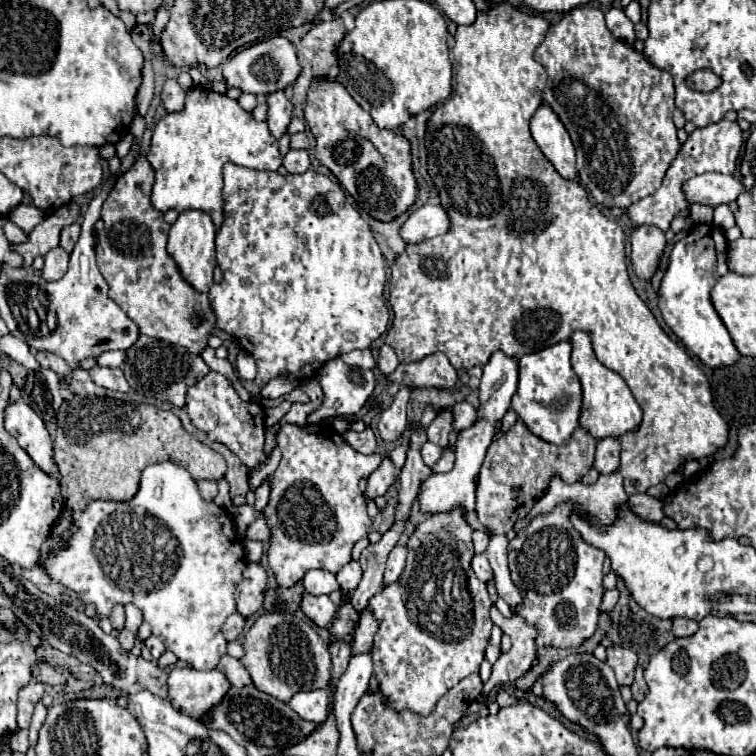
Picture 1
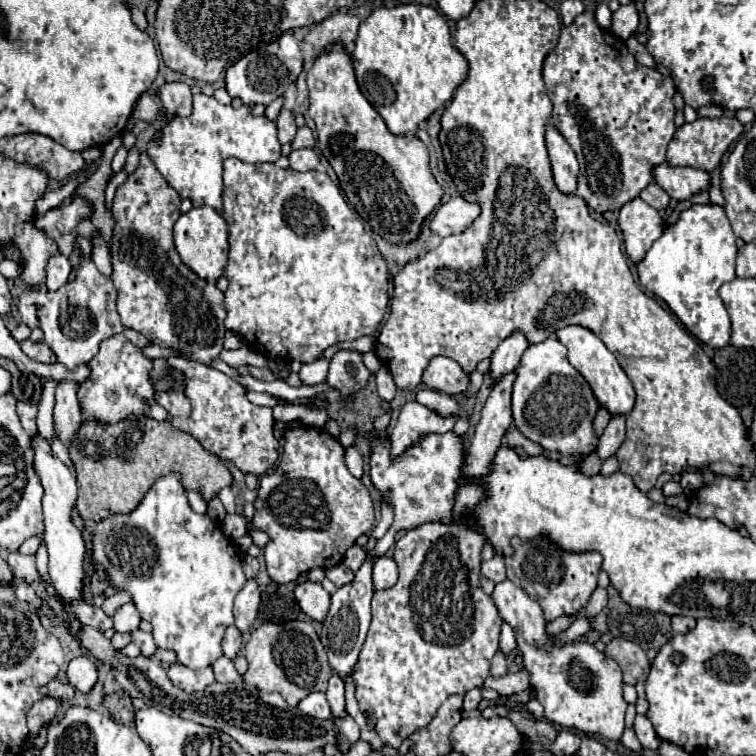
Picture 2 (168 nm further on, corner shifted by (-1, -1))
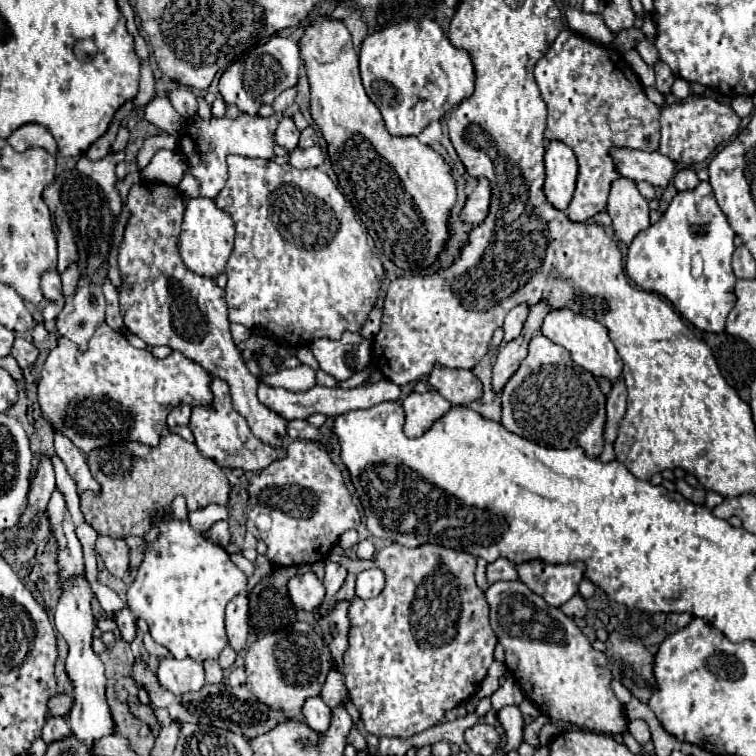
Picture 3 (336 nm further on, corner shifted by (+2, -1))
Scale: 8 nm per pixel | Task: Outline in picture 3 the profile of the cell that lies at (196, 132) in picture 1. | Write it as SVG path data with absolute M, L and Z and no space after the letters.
M199 115L189 119L187 135L181 135L179 139L179 149L185 155L185 149L189 147L195 155L193 159L187 157L189 171L201 181L201 195L215 199L217 193L223 189L227 181L227 155L241 155L241 157L261 157L261 159L271 159L273 157L273 147L275 147L275 129L277 129L279 117L271 115L267 119L263 117L251 117L251 115L241 115L235 121L233 119L215 119L211 117L209 121L203 121Z

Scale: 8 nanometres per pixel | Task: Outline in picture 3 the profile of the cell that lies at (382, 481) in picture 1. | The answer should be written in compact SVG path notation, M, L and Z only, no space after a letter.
M437 391L409 393L403 399L403 409L407 415L405 433L409 437L419 437L433 425L433 421L443 417L443 413L447 413L449 407L451 407L451 403L447 399L443 399Z

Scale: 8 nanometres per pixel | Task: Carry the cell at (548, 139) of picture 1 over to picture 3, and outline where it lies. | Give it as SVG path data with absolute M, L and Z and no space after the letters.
M551 141L545 151L545 197L555 207L565 211L575 191L577 159L575 153L561 141Z

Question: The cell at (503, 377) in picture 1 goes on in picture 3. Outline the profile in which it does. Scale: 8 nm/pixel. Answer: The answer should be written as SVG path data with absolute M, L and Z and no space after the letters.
M525 303L513 307L513 309L507 313L505 325L503 325L503 329L505 329L505 341L511 341L511 339L515 339L515 337L521 333L523 321L527 319L527 313L529 313L529 309L527 309Z

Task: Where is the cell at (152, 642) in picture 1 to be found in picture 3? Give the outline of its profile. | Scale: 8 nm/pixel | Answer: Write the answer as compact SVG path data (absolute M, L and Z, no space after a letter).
M127 607L115 613L115 623L119 625L121 637L125 641L133 641L135 639L135 621L137 621L137 617Z

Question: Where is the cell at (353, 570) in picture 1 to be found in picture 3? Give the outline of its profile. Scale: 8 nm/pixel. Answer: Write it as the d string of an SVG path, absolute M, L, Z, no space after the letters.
M327 561L327 565L325 565L325 579L323 579L327 597L333 597L333 595L339 591L339 587L341 587L343 581L345 581L345 577L347 577L347 571L345 571L339 563Z

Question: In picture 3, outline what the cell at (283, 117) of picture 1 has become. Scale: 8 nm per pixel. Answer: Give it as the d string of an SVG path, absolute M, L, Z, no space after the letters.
M283 117L279 121L279 127L277 127L277 133L275 133L275 143L285 147L289 153L297 147L297 141L299 141L299 129L295 127L293 119L291 117Z

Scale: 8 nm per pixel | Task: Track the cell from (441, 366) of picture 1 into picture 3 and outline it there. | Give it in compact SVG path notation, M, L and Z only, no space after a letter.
M435 367L429 375L429 383L451 405L469 405L483 397L483 385L479 393L479 379L469 369Z

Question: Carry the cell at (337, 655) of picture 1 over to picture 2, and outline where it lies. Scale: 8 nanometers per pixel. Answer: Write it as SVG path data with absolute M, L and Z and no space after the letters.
M332 673L326 697L328 697L328 703L332 705L332 715L334 717L338 717L338 713L346 713L344 711L344 681L338 673Z

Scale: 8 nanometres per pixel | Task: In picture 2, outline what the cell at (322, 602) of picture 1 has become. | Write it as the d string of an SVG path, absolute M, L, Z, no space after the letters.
M304 581L294 589L294 597L300 609L314 621L324 621L330 607L330 593L320 583Z

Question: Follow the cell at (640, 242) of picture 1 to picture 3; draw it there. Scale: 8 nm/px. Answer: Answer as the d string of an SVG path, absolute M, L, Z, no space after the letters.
M619 177L611 183L611 191L607 197L607 213L611 217L611 225L615 237L629 245L641 229L649 227L649 205L647 199L639 193L637 183L625 177Z

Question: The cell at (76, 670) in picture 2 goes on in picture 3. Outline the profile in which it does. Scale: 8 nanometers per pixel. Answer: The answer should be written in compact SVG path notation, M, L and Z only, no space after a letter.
M59 489L53 491L49 505L47 505L47 513L51 519L53 535L57 537L57 545L59 545L57 563L61 567L61 577L65 581L63 595L55 609L55 627L63 635L63 639L69 643L69 655L67 655L65 663L67 663L67 675L75 685L75 701L73 701L73 709L69 711L69 725L71 725L73 735L81 743L85 743L87 749L93 749L97 739L115 733L115 721L111 717L111 711L109 711L107 699L105 699L105 667L91 649L91 631L95 629L95 617L91 613L93 593L91 593L87 579L83 577L83 573L85 573L83 549L75 535L71 515L67 511L63 493Z

